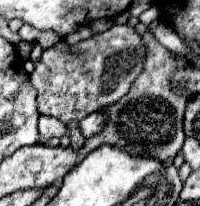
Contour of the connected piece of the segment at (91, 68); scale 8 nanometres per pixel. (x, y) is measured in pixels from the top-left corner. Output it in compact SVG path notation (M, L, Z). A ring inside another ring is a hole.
M114 25L106 33L98 33L96 37L76 45L60 41L52 49L44 51L42 61L36 63L36 69L30 75L30 83L38 91L38 111L42 115L56 117L62 123L70 123L110 107L130 91L136 75L144 69L144 59L146 47L142 43L142 35L128 25ZM132 65L134 77L126 77Z

